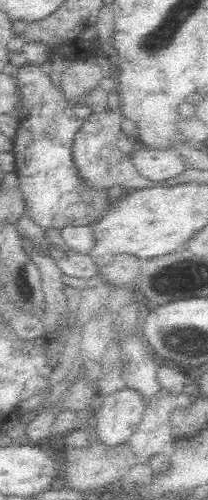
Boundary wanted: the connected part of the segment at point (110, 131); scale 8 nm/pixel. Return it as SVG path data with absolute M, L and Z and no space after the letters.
M121 106L115 110L106 109L103 112L88 112L83 117L83 129L75 137L73 147L73 158L75 164L81 171L81 176L91 186L108 187L112 189L118 185L123 191L154 187L155 182L144 179L130 162L128 154L122 152L124 141L122 139L123 129L128 123L125 121Z

